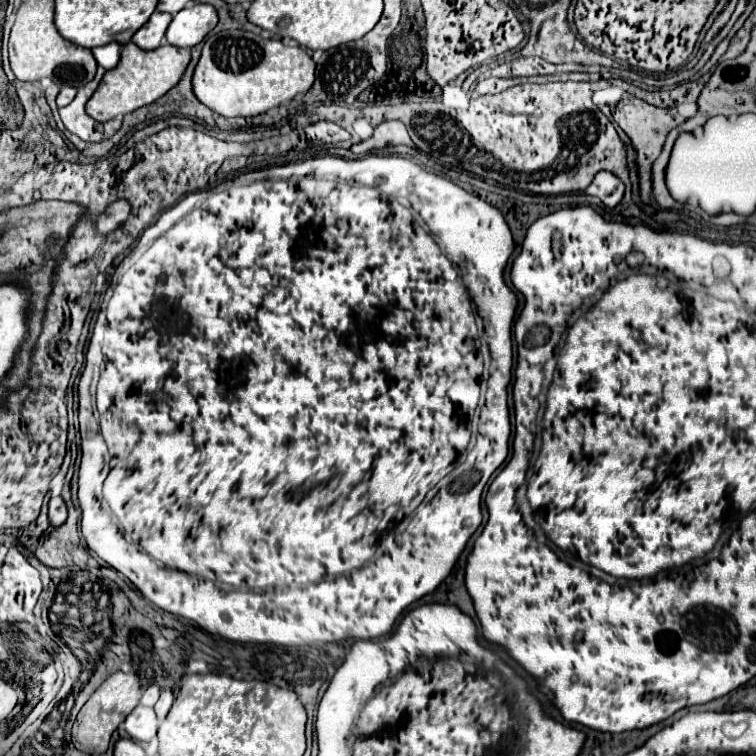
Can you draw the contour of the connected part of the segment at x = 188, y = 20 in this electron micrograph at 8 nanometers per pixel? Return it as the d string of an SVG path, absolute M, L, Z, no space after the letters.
M194 4L180 10L168 26L166 40L172 46L192 48L218 24L218 14L212 4Z

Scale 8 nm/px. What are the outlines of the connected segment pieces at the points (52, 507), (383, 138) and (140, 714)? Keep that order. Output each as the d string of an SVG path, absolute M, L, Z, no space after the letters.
M60 496L56 498L50 498L50 504L48 504L48 516L50 516L50 524L52 526L60 526L66 522L66 516L68 516L68 510L66 510L66 504Z
M386 120L380 126L376 126L372 138L370 140L370 150L374 148L384 148L390 144L406 144L412 146L412 140L406 132L406 126L400 120Z
M136 706L136 710L132 714L128 714L128 718L124 722L124 728L126 728L126 732L132 740L148 742L158 732L158 718L156 718L152 708Z

